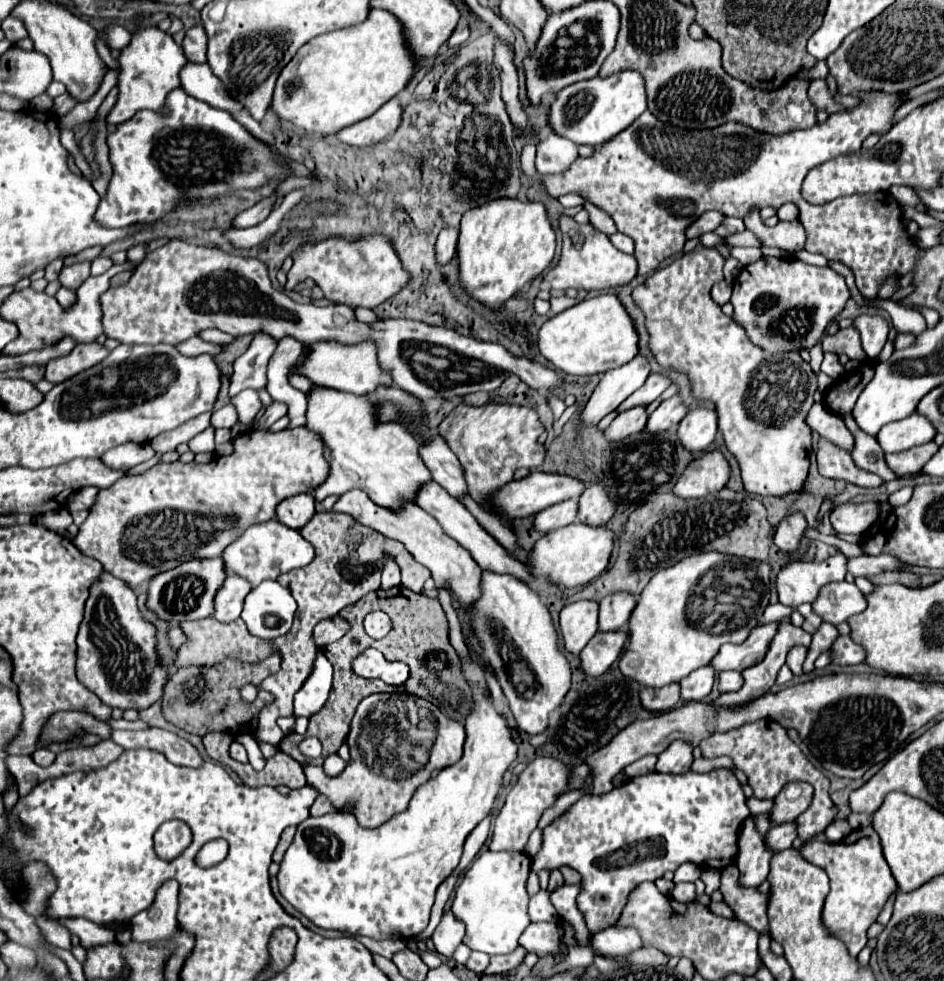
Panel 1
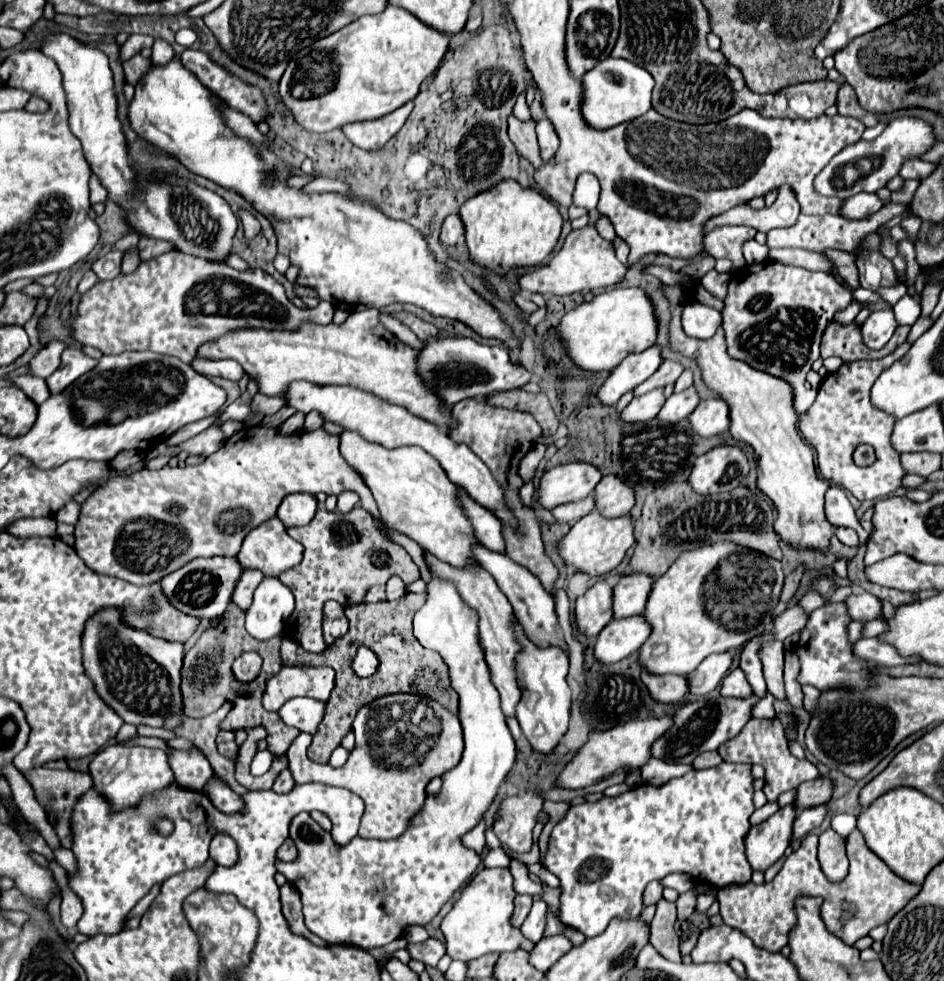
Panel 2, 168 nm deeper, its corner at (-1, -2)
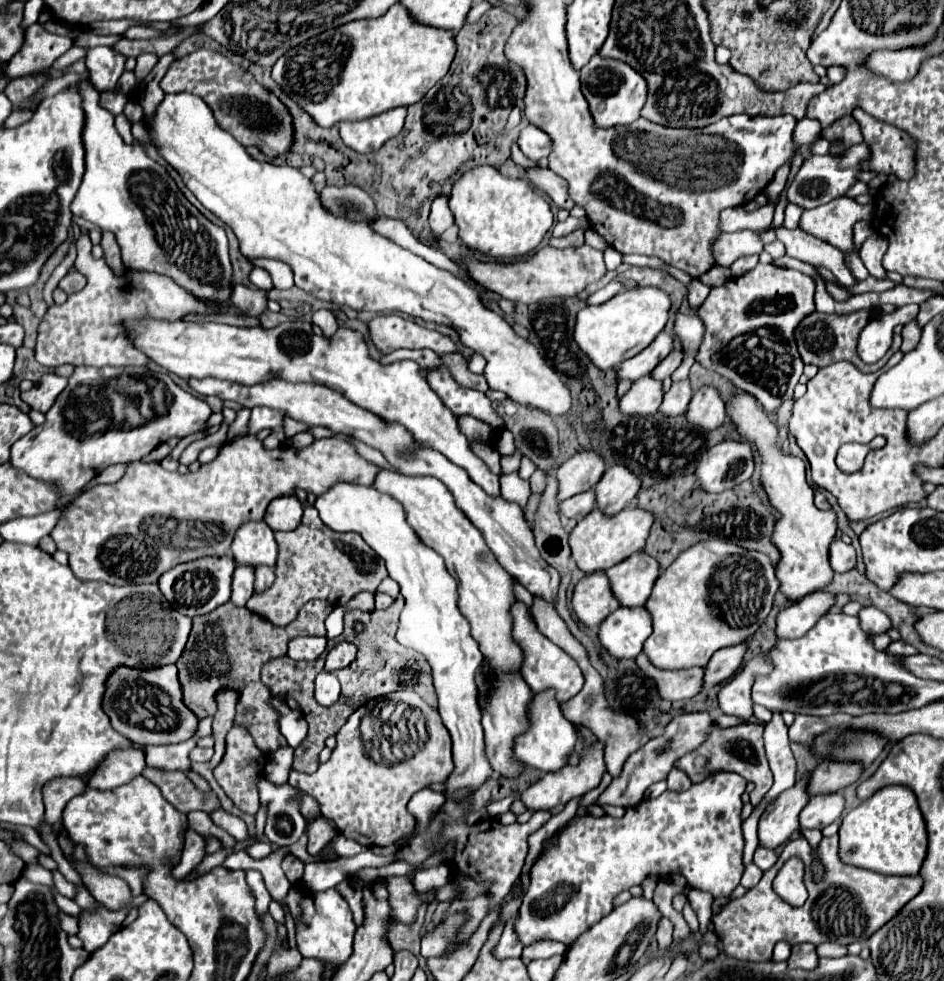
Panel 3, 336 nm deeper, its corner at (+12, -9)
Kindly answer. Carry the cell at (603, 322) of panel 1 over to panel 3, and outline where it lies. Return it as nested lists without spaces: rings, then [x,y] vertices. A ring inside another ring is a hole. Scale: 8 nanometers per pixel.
[[[636,287],[630,291],[620,291],[602,305],[590,305],[578,311],[574,341],[600,371],[614,369],[618,363],[638,355],[656,339],[656,335],[668,321],[668,309],[668,295],[656,287]]]

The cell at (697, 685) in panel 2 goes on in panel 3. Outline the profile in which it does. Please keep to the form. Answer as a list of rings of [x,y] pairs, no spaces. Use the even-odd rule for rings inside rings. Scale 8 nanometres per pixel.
[[[746,643],[716,651],[710,657],[708,665],[704,667],[704,687],[706,685],[720,685],[720,683],[728,681],[736,673],[736,669],[740,667],[744,651],[746,651]]]

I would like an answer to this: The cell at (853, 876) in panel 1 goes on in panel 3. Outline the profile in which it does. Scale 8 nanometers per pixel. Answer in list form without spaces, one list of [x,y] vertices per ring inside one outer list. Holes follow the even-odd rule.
[[[838,835],[824,837],[820,841],[820,859],[828,869],[828,877],[822,883],[812,881],[810,873],[810,845],[804,837],[790,839],[776,865],[768,871],[764,871],[760,883],[740,899],[730,899],[718,913],[712,915],[714,931],[722,941],[722,951],[728,953],[734,959],[742,961],[770,961],[772,949],[778,941],[786,941],[790,945],[810,941],[814,945],[834,941],[840,945],[850,945],[854,941],[866,941],[874,931],[878,931],[886,921],[890,921],[912,897],[916,897],[922,889],[920,875],[914,877],[888,877],[880,875],[868,869],[852,867],[848,863],[842,863],[838,853]],[[798,857],[802,859],[806,867],[806,889],[808,899],[802,907],[792,907],[782,897],[778,897],[772,889],[772,881],[778,873],[778,869],[790,859]]]

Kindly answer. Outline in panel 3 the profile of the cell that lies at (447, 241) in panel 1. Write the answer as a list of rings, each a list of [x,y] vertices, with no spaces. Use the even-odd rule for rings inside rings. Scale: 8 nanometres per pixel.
[[[448,197],[434,199],[428,221],[430,221],[430,229],[432,229],[432,235],[434,237],[440,237],[446,229],[450,229],[454,225],[452,211],[448,209]]]

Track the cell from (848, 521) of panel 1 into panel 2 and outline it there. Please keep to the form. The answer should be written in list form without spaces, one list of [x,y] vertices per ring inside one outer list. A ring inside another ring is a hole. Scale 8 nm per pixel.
[[[835,528],[835,536],[845,544],[845,546],[859,546],[859,538],[857,532],[851,528]]]

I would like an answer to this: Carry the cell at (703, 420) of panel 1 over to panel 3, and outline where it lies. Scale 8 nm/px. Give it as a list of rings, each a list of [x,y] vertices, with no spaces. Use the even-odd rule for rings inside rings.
[[[702,387],[694,393],[686,411],[686,419],[688,423],[704,431],[714,431],[726,421],[724,401],[720,399],[714,387]]]

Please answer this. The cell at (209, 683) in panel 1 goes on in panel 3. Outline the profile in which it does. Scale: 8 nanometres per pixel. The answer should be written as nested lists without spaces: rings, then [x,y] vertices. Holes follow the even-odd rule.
[[[308,601],[300,609],[298,619],[288,627],[276,627],[270,621],[262,619],[260,615],[254,615],[246,607],[234,607],[232,603],[224,603],[222,607],[218,607],[218,611],[212,611],[210,615],[196,617],[188,643],[184,647],[184,653],[176,661],[184,705],[198,719],[204,719],[216,713],[214,697],[220,689],[238,691],[240,699],[236,705],[234,725],[244,727],[254,737],[262,753],[272,753],[282,745],[286,747],[288,743],[286,739],[282,739],[278,729],[278,715],[268,705],[272,695],[270,695],[270,689],[260,681],[260,669],[266,661],[286,655],[286,647],[292,637],[298,637],[298,635],[326,637],[324,621],[330,611],[332,611],[332,605],[326,601]],[[228,665],[230,665],[230,673],[224,671]]]

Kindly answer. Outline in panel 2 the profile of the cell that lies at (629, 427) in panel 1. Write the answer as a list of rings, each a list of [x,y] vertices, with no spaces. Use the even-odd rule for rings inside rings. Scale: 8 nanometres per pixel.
[[[657,388],[657,390],[643,394],[643,396],[635,396],[629,402],[629,406],[621,412],[621,418],[625,422],[647,422],[659,414],[663,404],[665,404],[663,388],[661,390]]]

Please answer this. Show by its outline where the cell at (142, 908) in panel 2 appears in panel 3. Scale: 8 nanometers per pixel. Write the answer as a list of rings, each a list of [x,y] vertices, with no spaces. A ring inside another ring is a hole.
[[[188,829],[186,839],[184,839],[184,849],[182,849],[182,859],[174,867],[172,877],[186,879],[190,875],[190,871],[202,861],[202,857],[204,857],[204,837],[198,835],[196,831]]]

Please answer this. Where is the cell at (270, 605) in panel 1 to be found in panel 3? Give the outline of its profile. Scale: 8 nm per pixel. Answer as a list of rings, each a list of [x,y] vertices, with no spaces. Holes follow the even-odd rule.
[[[258,567],[256,569],[256,581],[254,581],[254,593],[266,591],[274,581],[274,567]]]

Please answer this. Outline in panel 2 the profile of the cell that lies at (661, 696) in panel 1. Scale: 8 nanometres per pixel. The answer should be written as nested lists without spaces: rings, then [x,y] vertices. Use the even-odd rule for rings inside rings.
[[[643,670],[641,680],[651,692],[651,698],[657,702],[679,702],[689,692],[687,676],[651,676],[651,672]]]

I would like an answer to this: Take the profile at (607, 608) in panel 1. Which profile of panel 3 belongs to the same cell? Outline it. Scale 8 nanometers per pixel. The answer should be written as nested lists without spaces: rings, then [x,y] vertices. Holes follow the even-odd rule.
[[[634,553],[606,571],[612,593],[622,607],[642,607],[658,579],[658,563],[646,553]]]

